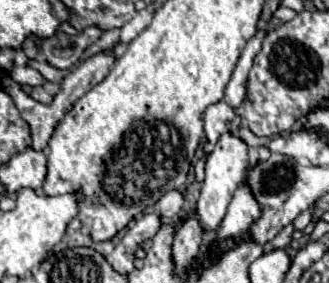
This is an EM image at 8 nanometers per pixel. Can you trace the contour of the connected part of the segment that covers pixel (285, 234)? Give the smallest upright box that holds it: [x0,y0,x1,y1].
[264,223,294,253]

